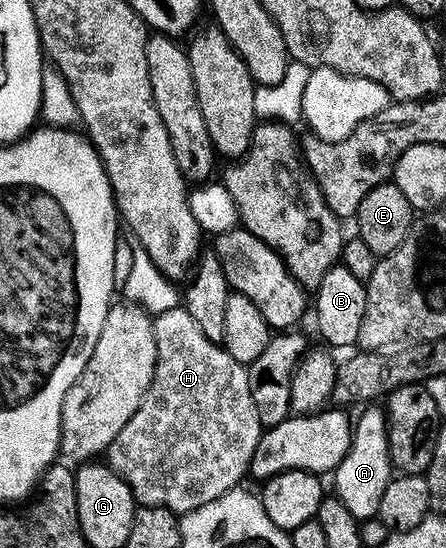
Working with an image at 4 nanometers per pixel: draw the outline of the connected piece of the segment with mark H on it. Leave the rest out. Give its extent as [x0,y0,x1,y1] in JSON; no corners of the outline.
[107,305,263,513]

